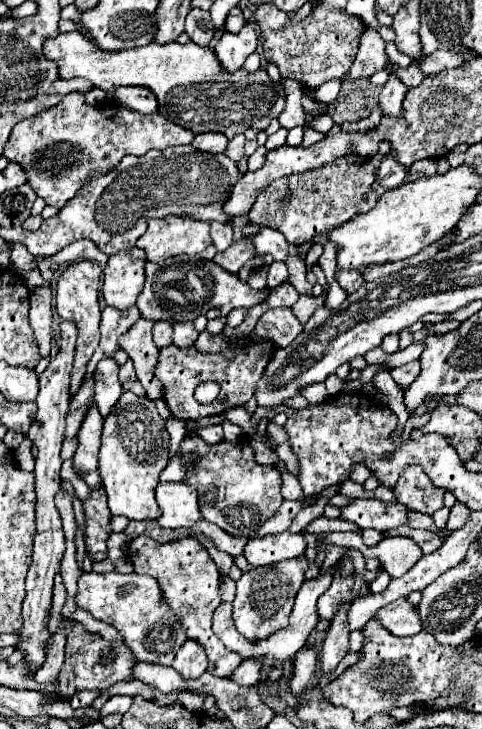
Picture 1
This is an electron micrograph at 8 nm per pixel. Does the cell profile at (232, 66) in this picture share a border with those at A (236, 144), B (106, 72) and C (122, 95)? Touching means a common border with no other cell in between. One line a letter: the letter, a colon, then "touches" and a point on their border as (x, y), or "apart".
A: apart
B: touches (222, 66)
C: apart

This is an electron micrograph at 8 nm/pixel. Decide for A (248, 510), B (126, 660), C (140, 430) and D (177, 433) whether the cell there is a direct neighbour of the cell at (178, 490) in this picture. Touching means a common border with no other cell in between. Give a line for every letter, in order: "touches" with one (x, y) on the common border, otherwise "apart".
A: touches (197, 497)
B: apart
C: touches (156, 500)
D: apart

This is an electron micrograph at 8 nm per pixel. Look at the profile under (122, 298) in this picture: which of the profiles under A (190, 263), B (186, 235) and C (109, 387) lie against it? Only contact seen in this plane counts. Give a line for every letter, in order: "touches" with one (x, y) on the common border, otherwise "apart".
A: touches (143, 283)
B: touches (143, 251)
C: apart

